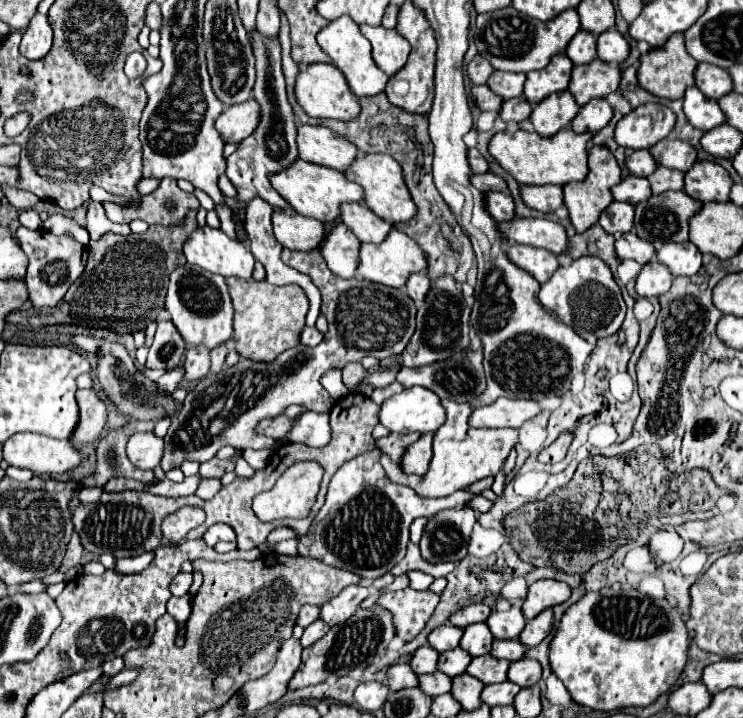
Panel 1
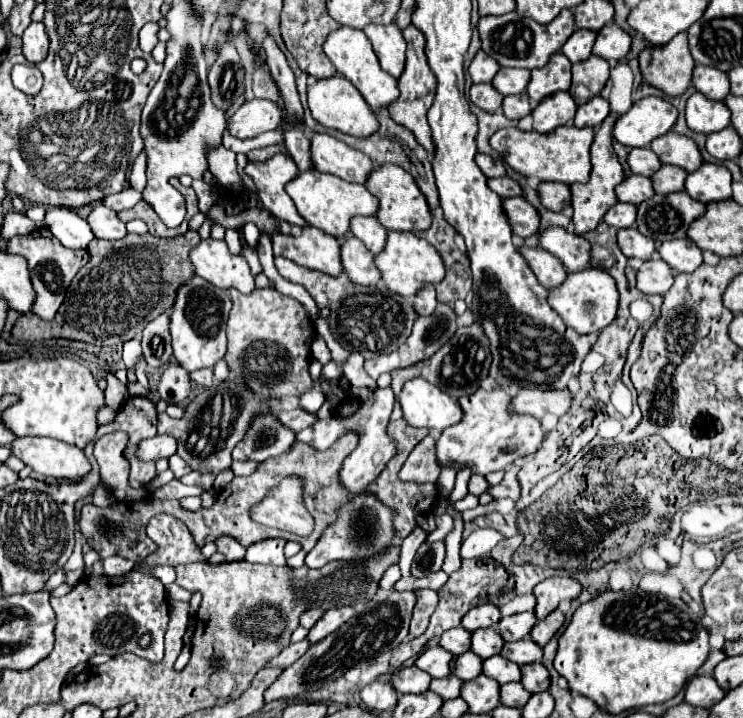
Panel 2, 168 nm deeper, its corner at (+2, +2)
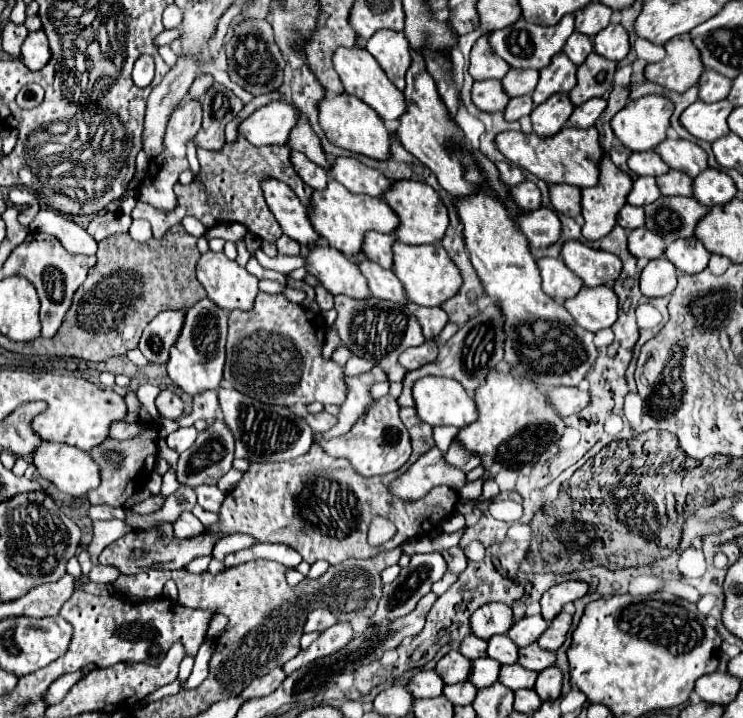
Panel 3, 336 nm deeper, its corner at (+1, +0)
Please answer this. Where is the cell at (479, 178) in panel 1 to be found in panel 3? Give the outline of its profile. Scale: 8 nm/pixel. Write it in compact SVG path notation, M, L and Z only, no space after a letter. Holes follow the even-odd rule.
M525 180L523 184L519 184L519 186L513 186L513 188L509 188L511 192L511 200L521 208L521 210L535 210L535 208L539 208L541 206L541 192L539 192L539 188L533 184L533 182L529 182L529 180Z

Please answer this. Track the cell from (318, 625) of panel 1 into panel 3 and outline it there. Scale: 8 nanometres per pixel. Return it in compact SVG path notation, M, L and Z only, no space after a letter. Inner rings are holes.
M275 668L275 670L271 670L271 674L265 674L265 676L253 680L253 682L241 692L241 696L247 698L247 700L259 698L259 696L267 696L267 694L271 694L283 680L285 680L283 668Z

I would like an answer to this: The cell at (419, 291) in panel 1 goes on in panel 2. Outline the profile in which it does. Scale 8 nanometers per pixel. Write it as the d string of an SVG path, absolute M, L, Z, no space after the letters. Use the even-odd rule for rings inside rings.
M426 286L424 290L420 290L414 296L414 308L416 308L416 314L418 316L430 316L430 312L434 312L436 304L438 304L436 302L436 292L430 286Z

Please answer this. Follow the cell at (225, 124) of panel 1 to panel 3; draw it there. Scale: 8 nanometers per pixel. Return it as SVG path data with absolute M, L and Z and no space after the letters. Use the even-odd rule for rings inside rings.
M275 100L257 108L249 118L245 118L239 126L239 134L245 136L253 146L281 146L287 142L295 122L295 108L283 100Z

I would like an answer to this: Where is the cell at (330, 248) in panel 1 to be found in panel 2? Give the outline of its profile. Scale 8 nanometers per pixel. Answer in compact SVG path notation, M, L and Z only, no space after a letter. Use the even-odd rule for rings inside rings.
M354 236L342 244L342 266L354 284L378 286L382 280L382 274L374 268L374 254Z

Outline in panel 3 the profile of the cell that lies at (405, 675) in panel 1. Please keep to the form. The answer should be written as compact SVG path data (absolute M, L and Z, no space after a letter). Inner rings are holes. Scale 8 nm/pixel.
M419 670L407 682L407 690L413 698L435 698L443 692L443 680L435 674L435 670Z

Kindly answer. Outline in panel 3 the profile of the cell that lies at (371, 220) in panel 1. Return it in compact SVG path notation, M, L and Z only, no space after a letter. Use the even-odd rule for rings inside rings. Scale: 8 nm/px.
M367 232L365 234L365 242L363 242L363 252L369 260L377 262L383 268L391 268L391 246L393 246L395 238L391 234L383 234L383 232Z

